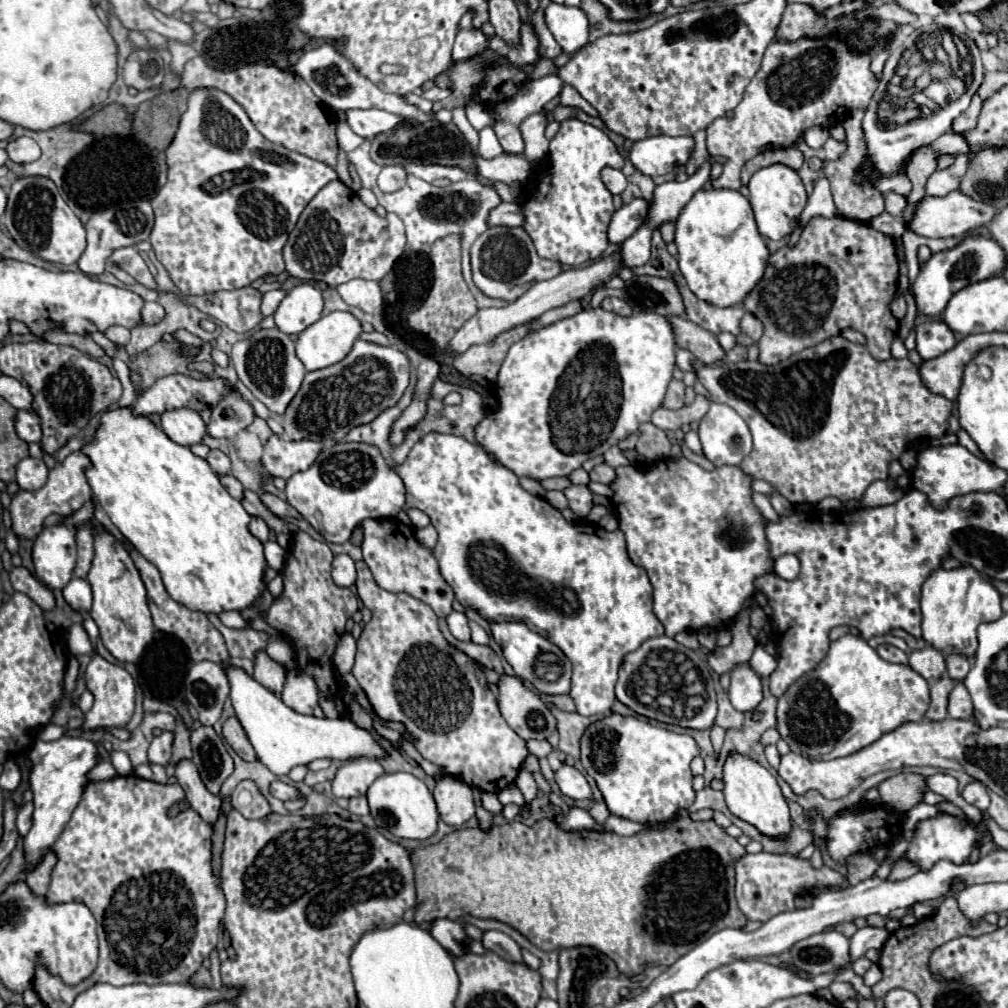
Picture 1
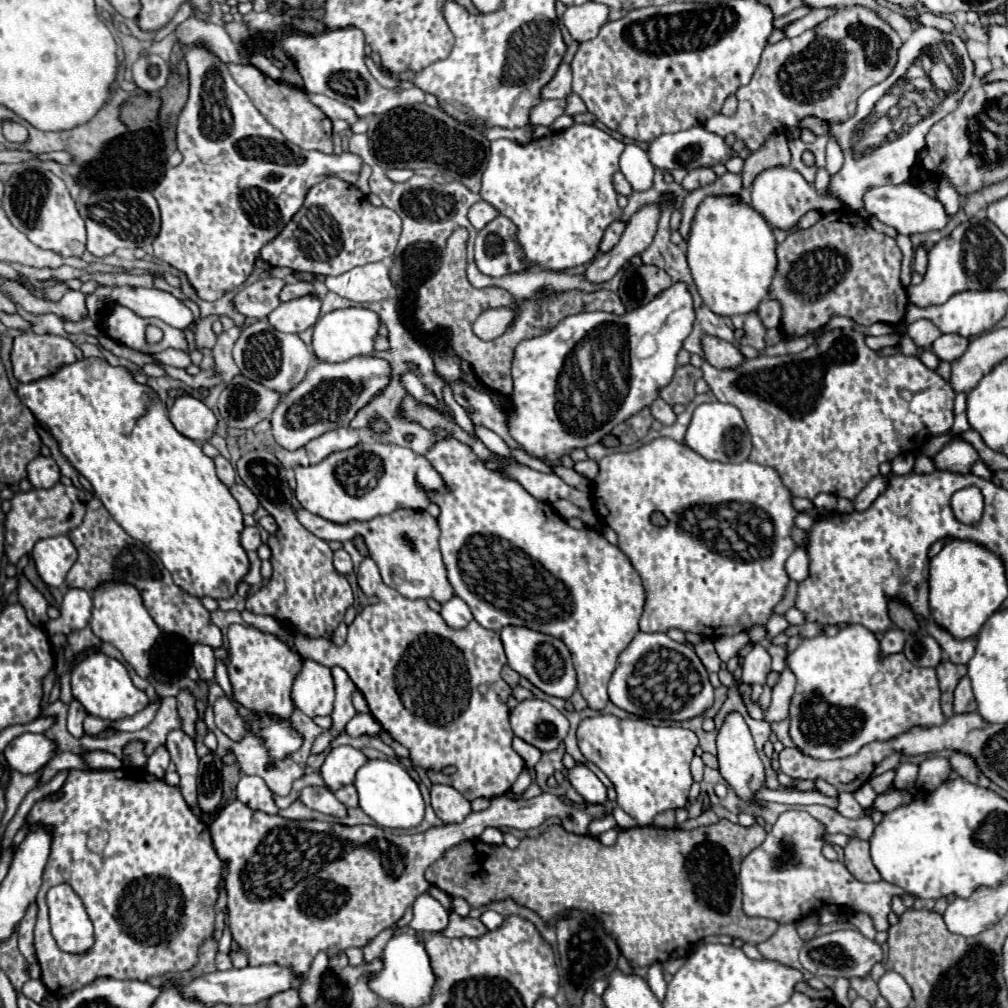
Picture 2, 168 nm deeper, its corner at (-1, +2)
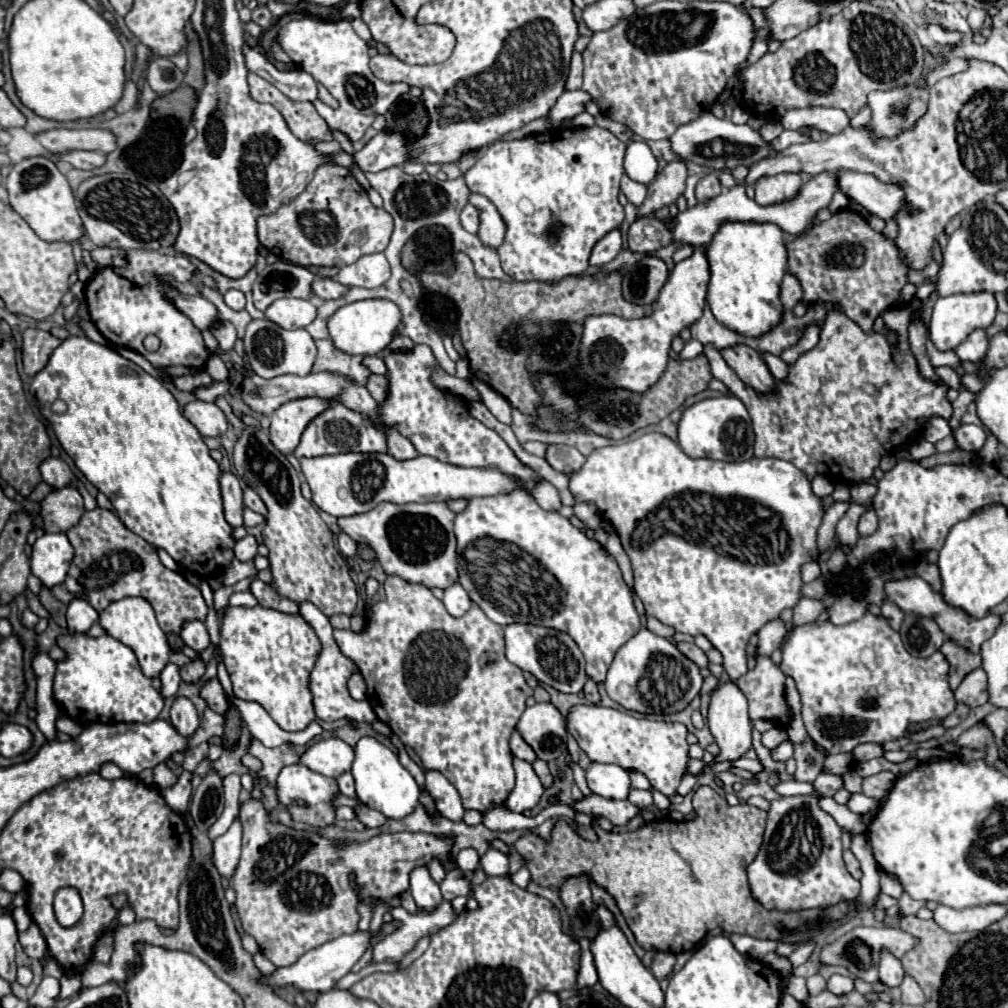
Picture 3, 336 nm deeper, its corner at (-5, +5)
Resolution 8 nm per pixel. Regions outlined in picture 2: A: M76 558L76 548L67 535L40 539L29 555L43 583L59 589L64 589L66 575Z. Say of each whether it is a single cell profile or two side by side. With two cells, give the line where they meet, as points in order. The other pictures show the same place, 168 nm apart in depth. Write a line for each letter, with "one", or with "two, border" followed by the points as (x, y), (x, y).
A: one

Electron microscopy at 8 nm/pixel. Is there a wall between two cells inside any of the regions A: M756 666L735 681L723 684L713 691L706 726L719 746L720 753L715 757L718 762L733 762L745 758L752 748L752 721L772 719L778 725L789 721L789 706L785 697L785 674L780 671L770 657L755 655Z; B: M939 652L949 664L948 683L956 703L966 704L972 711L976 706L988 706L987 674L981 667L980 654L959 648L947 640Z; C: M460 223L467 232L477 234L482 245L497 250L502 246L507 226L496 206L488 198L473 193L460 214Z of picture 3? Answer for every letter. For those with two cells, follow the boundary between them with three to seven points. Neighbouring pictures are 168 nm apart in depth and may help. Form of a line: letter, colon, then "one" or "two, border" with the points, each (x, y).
A: two, border (735, 681), (735, 686), (747, 702), (751, 721)
B: two, border (981, 667), (972, 669), (961, 680), (953, 693)
C: two, border (469, 203), (479, 212), (479, 228), (477, 233)

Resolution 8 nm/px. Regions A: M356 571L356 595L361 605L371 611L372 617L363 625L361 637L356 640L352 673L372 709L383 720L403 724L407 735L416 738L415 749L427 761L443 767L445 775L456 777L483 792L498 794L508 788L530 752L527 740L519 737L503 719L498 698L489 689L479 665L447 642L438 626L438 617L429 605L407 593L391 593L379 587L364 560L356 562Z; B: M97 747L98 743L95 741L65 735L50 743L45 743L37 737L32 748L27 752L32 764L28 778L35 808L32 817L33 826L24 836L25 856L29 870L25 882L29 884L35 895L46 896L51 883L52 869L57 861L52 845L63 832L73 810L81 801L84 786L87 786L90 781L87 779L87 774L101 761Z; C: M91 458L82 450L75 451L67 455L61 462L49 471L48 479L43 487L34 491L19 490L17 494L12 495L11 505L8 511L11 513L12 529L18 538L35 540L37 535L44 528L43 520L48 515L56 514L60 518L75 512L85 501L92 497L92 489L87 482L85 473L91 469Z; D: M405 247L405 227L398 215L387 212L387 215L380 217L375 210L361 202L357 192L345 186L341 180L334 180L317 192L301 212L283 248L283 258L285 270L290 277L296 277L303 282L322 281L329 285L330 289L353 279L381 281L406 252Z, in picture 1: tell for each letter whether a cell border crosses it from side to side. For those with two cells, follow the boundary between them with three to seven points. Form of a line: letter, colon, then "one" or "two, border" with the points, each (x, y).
A: one
B: two, border (51, 848), (40, 857), (38, 862), (29, 871)
C: one
D: one

